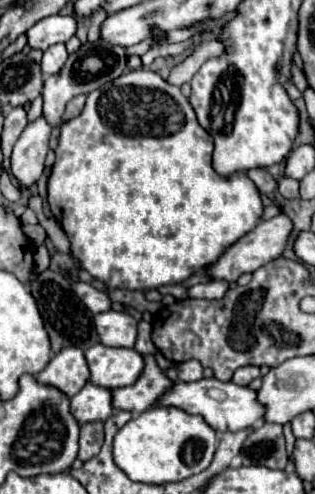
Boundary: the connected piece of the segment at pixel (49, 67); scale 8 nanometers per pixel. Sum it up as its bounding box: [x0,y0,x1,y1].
[40,43,68,75]

